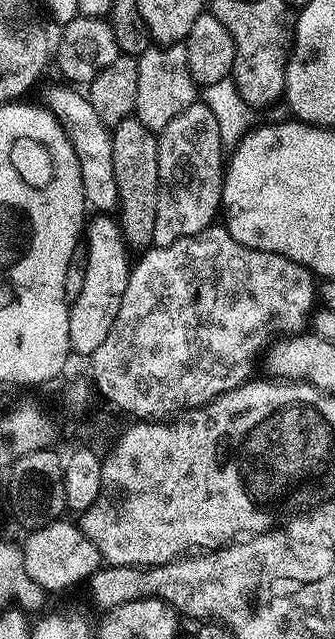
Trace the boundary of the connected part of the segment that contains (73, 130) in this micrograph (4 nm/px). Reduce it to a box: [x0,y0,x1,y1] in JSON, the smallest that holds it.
[42,83,120,211]

